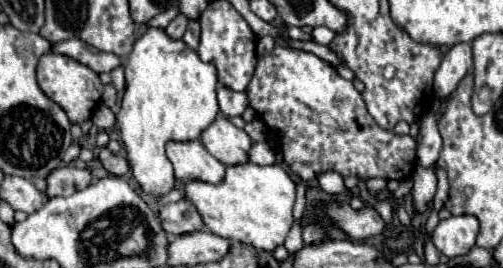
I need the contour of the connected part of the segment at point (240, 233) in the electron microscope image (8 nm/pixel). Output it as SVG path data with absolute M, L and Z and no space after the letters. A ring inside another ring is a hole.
M234 164L226 168L224 180L220 184L176 180L176 186L184 188L184 198L196 206L208 232L242 244L250 244L256 250L274 252L276 246L284 244L284 238L294 222L292 208L296 200L296 186L290 174L278 164Z

